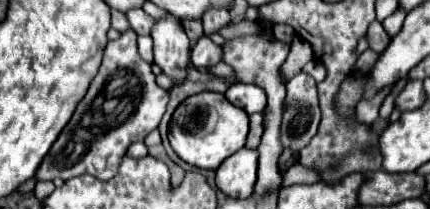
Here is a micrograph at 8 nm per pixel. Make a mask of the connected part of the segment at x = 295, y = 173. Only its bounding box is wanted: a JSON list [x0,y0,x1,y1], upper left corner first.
[283,161,321,187]

